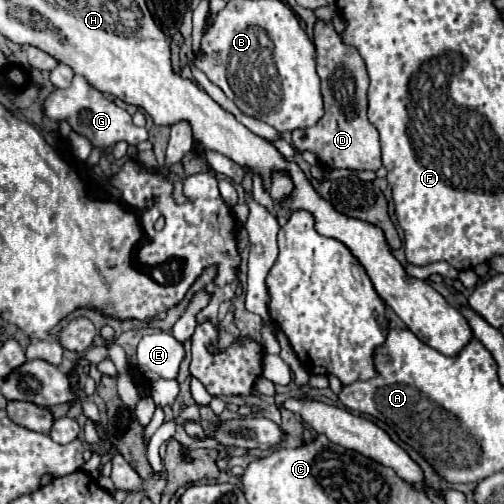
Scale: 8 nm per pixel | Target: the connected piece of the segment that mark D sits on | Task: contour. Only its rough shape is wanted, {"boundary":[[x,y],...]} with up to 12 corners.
{"boundary":[[316,22],[324,116],[292,132],[328,168],[382,166],[356,48]]}

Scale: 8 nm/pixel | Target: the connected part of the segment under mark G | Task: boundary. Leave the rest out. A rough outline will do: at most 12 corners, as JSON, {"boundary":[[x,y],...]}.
{"boundary":[[82,76],[44,100],[96,148],[138,144],[146,128]]}

